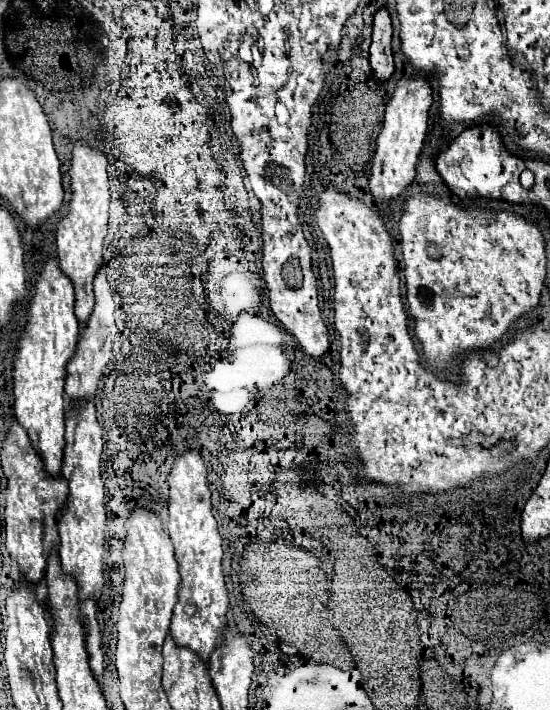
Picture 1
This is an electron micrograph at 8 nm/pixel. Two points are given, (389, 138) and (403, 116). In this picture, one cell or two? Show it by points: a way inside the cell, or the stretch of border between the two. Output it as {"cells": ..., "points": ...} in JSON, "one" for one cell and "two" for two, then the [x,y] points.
{"cells":"one","points":[[397,110]]}

